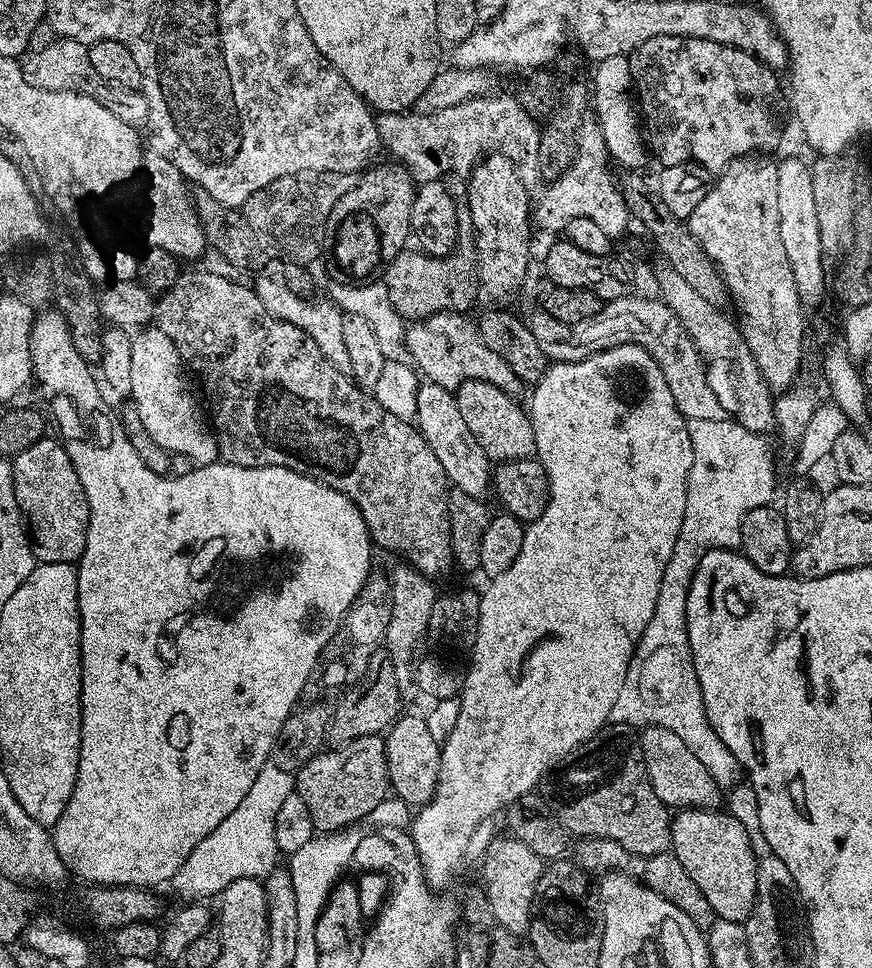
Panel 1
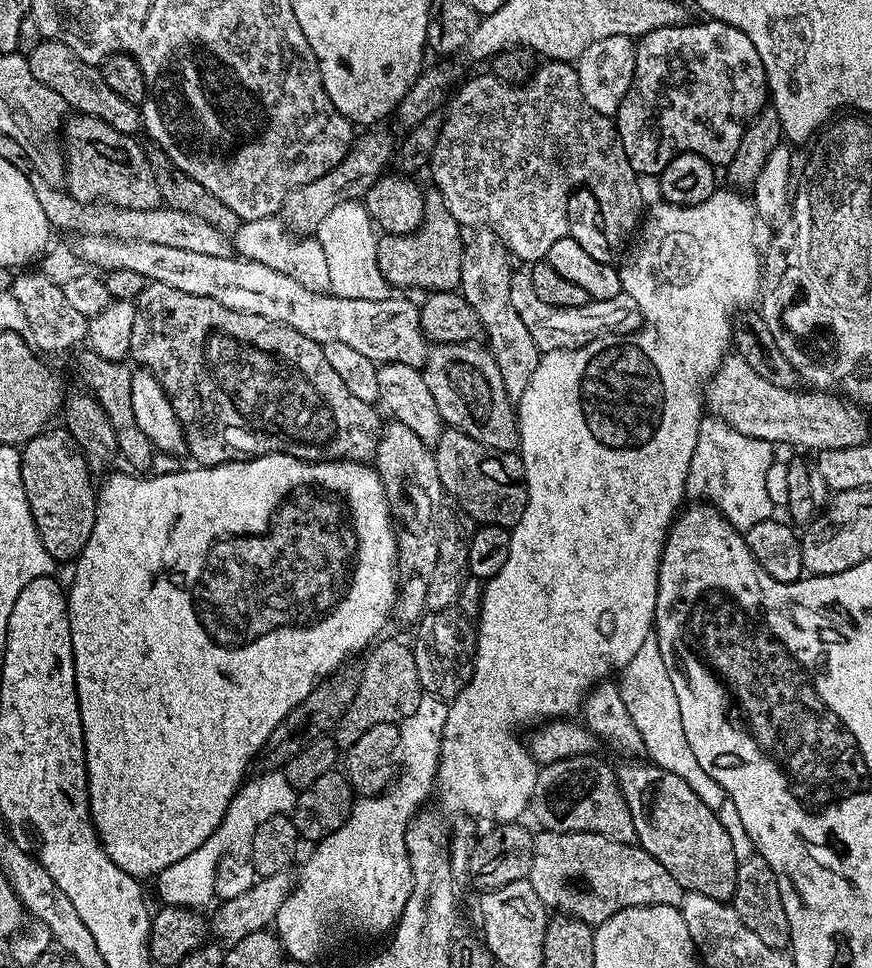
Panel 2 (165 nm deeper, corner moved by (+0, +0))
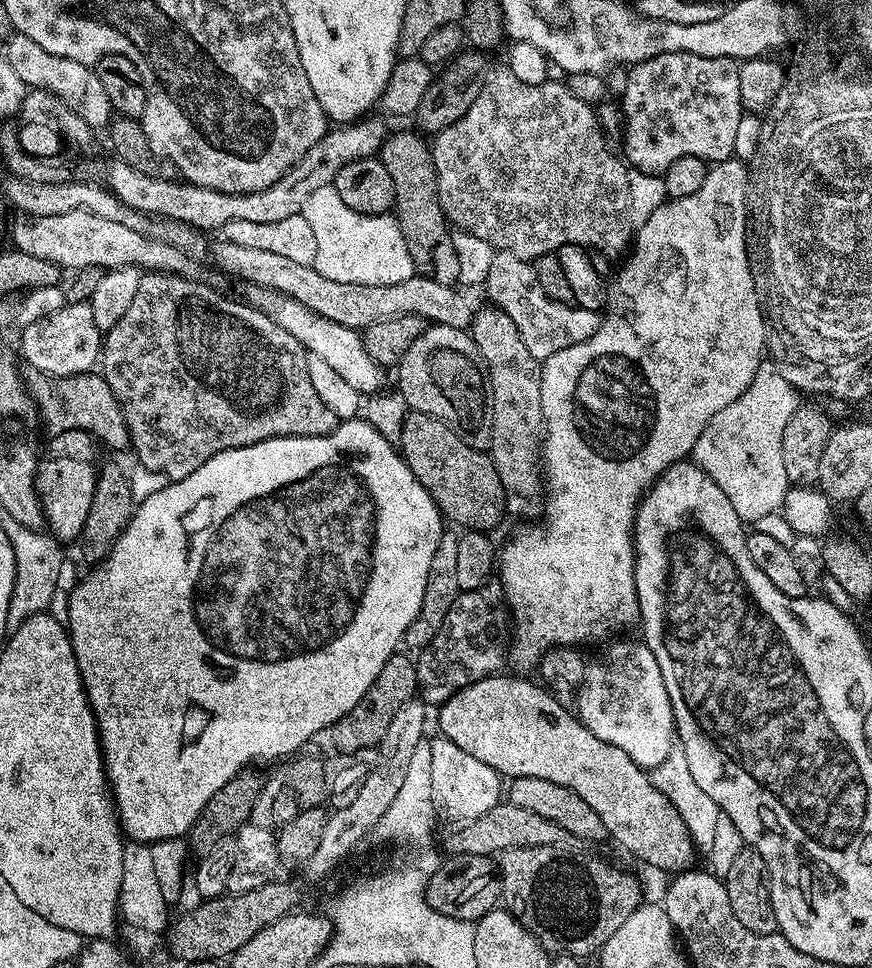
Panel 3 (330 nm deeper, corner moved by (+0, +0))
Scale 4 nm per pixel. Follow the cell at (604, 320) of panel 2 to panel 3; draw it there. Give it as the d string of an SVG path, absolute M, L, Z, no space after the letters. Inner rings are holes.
M497 251L493 255L490 272L486 274L482 288L488 291L492 299L489 301L503 310L514 326L518 326L518 334L522 334L526 350L530 350L530 354L534 354L534 358L541 362L558 354L558 350L566 350L566 346L578 346L578 342L586 342L586 338L598 330L602 319L600 312L549 298L546 290L538 286L538 278L534 278L531 263L509 252Z

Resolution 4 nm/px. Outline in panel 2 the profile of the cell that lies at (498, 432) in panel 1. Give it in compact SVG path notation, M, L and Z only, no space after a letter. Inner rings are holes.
M438 344L429 347L428 359L422 369L426 386L434 398L434 406L438 406L440 419L447 427L457 428L470 438L482 442L482 446L490 446L494 450L516 452L520 446L520 426L516 418L514 402L506 394L506 386L502 386L502 374L498 374L498 362L494 362L487 347L470 344Z

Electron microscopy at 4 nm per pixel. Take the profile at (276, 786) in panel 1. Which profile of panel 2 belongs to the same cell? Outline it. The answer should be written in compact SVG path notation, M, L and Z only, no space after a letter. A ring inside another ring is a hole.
M261 771L260 776L245 779L241 784L239 792L230 802L218 830L198 846L198 850L193 850L186 854L186 858L181 858L179 862L174 862L174 866L166 866L154 878L156 892L161 896L163 903L170 908L191 908L193 910L204 910L208 903L216 900L214 890L214 878L218 870L218 862L227 856L238 856L247 853L252 846L254 830L266 822L266 818L274 818L291 813L296 807L297 789L290 786L290 782L284 776L283 771L275 772Z

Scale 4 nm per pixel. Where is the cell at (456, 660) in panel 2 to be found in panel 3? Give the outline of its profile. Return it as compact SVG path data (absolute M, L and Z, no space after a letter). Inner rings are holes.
M490 578L482 586L469 592L461 592L454 598L454 606L446 614L438 634L429 642L427 648L419 653L415 661L416 687L419 699L428 706L439 706L449 700L453 694L466 686L478 682L484 676L501 671L506 660L506 649L510 644L510 613L504 599L504 585L499 579Z

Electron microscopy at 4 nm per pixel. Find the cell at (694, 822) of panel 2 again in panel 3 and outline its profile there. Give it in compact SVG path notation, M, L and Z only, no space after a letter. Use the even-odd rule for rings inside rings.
M504 675L484 676L478 682L458 690L444 704L439 705L439 735L450 738L454 746L466 750L466 754L478 758L478 762L486 762L486 766L499 772L501 777L546 778L558 786L574 790L574 794L582 797L586 806L590 806L590 810L602 818L605 833L609 837L613 836L630 855L645 860L650 867L667 874L689 871L698 855L696 843L692 841L686 822L682 822L678 810L669 802L666 794L658 790L651 775L637 766L626 750L618 750L618 746L610 746L610 742L602 742L602 738L590 734L575 711L568 709L567 712L544 689L547 687L543 683L535 679L523 680L520 676Z

